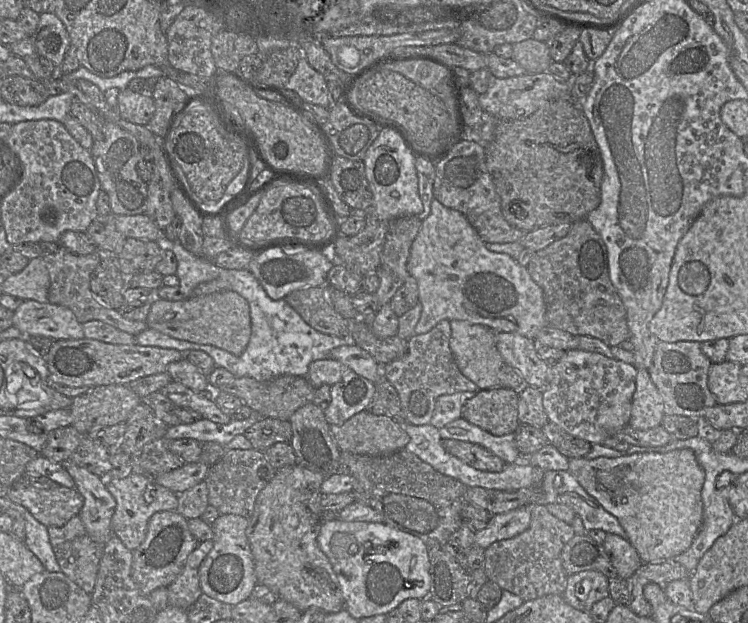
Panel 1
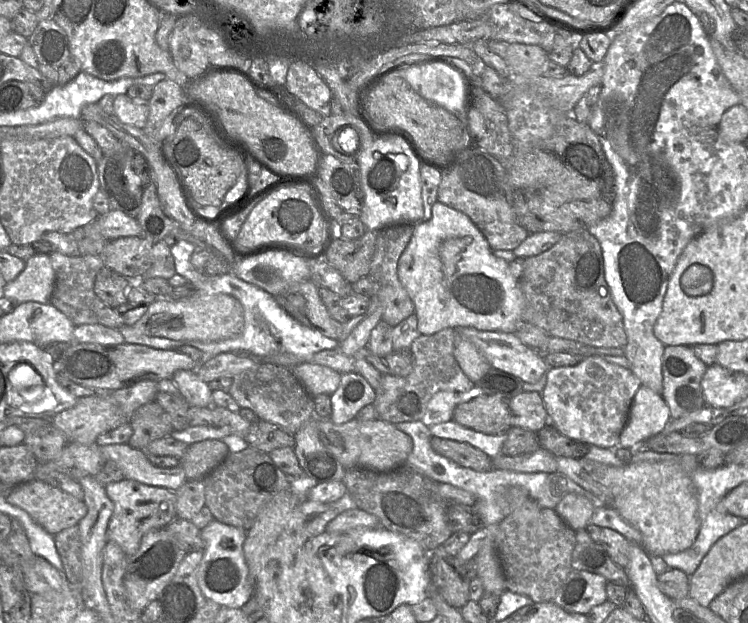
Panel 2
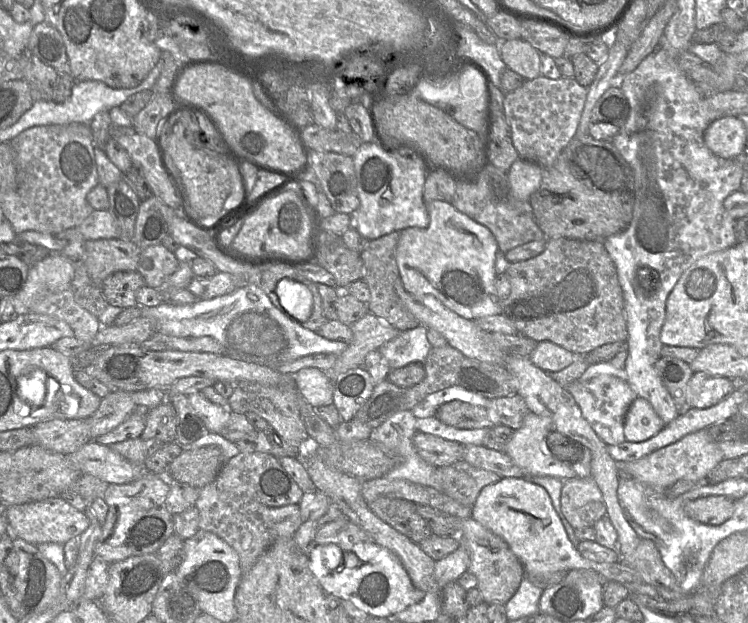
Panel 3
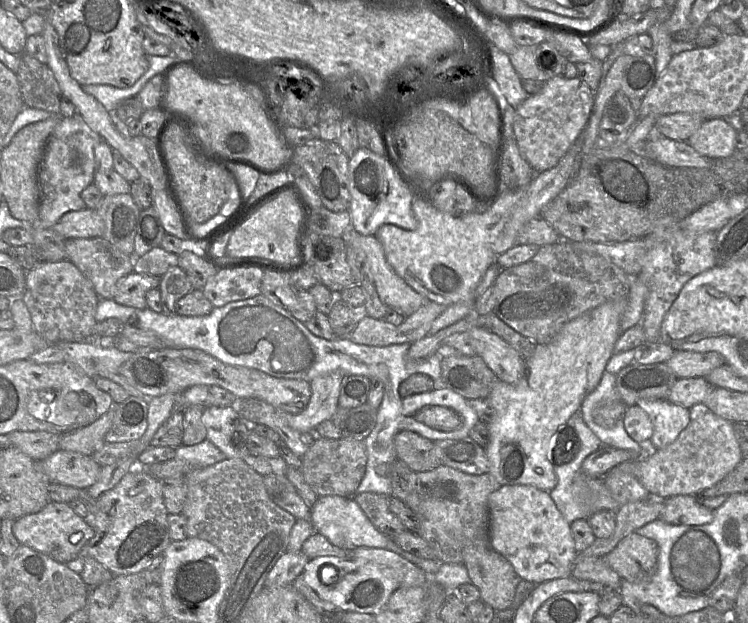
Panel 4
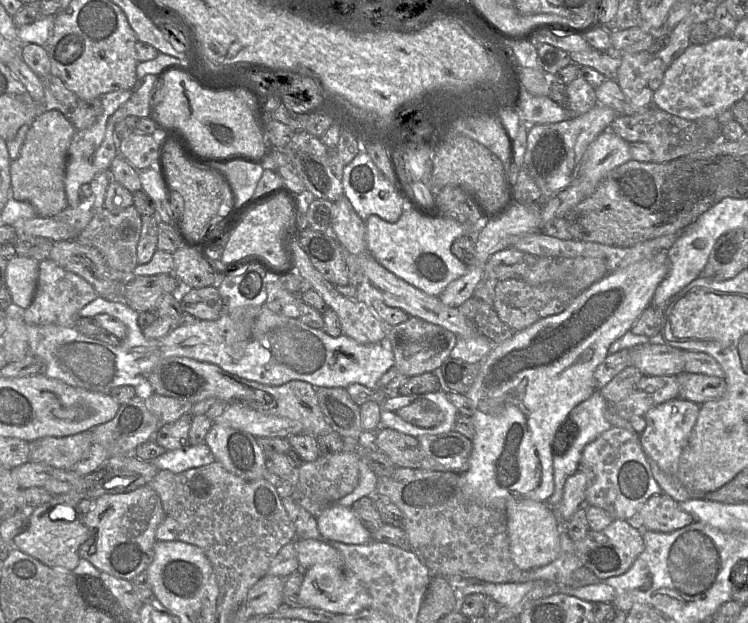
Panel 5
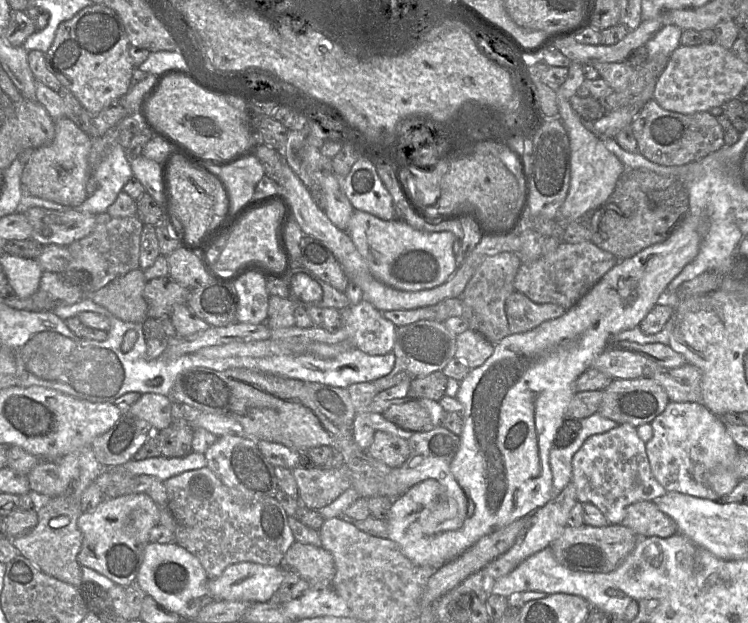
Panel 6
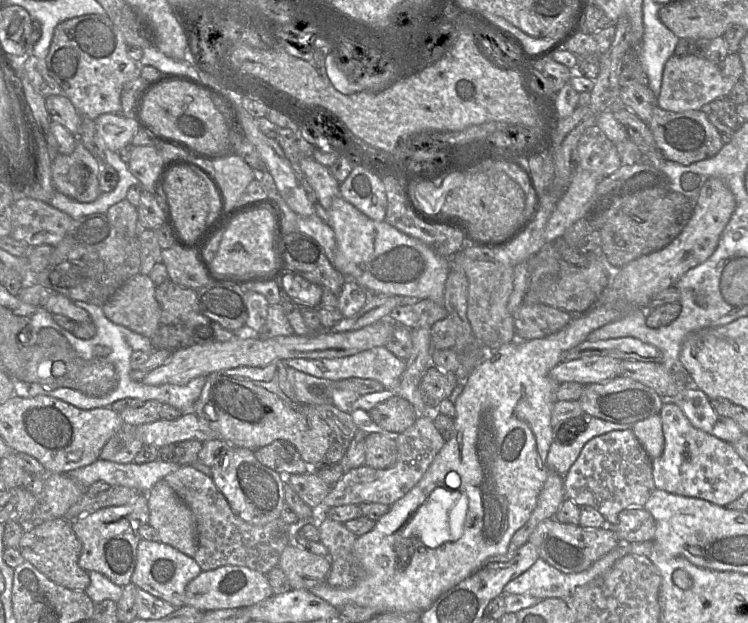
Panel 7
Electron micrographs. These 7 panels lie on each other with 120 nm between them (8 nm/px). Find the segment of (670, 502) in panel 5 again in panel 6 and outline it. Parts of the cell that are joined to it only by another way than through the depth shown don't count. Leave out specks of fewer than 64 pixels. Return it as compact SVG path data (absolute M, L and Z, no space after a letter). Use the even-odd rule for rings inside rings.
M639 501L627 506L621 524L638 537L667 538L678 533L676 522L661 511L655 501Z

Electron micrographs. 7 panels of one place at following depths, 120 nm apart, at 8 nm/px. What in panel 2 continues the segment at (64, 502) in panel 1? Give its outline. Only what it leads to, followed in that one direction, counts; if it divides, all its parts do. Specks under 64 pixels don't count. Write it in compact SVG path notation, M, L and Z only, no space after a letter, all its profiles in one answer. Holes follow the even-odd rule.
M38 479L21 483L4 494L9 504L27 512L40 526L52 535L78 525L87 513L87 507L84 501Z

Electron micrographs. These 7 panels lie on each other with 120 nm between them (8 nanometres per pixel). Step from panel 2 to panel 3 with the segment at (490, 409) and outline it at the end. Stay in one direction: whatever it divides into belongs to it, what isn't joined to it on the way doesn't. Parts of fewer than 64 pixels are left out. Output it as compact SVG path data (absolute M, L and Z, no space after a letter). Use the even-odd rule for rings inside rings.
M460 400L441 405L435 417L442 423L458 429L492 428L496 424L484 406L472 405Z

